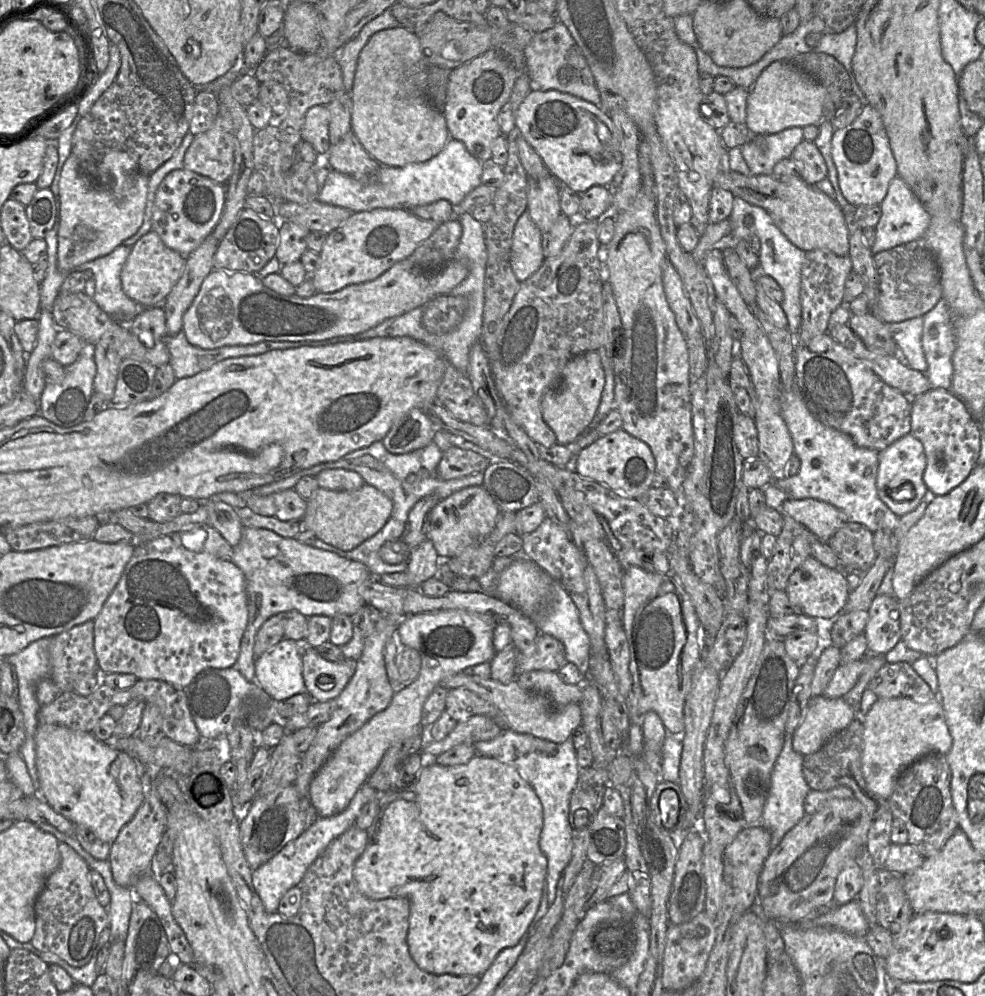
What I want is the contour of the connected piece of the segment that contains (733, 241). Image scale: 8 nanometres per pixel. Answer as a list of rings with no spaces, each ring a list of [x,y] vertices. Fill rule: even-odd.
[[[736,196],[733,200],[733,209],[729,216],[731,232],[721,239],[721,251],[725,247],[735,248],[741,240],[748,242],[750,237],[758,237],[760,240],[759,266],[762,273],[771,276],[779,284],[783,291],[781,306],[788,320],[787,330],[797,336],[802,322],[802,306],[800,301],[801,272],[805,261],[805,251],[795,246],[775,225],[769,213],[762,207],[752,205],[744,199]],[[751,215],[754,218],[752,226],[744,223],[744,218]]]

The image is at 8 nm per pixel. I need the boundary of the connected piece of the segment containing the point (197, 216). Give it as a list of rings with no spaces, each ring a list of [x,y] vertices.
[[[183,168],[171,171],[156,191],[151,229],[167,247],[186,257],[212,233],[220,221],[225,200],[224,184]]]

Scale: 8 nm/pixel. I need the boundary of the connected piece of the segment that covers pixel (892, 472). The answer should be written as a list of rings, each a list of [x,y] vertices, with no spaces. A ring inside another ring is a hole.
[[[912,433],[906,434],[890,446],[879,452],[879,466],[876,479],[877,494],[879,498],[895,513],[901,517],[913,511],[920,502],[926,498],[928,488],[923,480],[926,468],[926,454],[921,441]],[[902,484],[911,484],[915,490],[915,497],[906,502],[897,502],[888,495],[888,489],[893,489]]]

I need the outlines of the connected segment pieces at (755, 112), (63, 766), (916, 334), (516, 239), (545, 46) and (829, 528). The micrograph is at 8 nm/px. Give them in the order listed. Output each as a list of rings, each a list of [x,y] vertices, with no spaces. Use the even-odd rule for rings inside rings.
[[[774,61],[762,70],[749,90],[747,127],[752,134],[770,135],[791,127],[819,125],[824,120],[826,96],[823,85],[803,71],[795,61]]]
[[[40,724],[37,728],[35,735],[36,745],[36,767],[38,772],[38,779],[41,788],[41,796],[43,799],[57,812],[62,814],[68,820],[74,824],[82,825],[90,829],[99,839],[109,844],[112,844],[118,837],[121,829],[131,821],[136,814],[137,810],[144,801],[146,792],[145,784],[145,765],[138,763],[129,754],[120,751],[113,747],[108,742],[102,742],[97,740],[92,733],[72,730],[68,727],[53,724]]]
[[[923,316],[886,323],[902,360],[912,369],[925,373],[928,364],[922,347]]]
[[[526,209],[515,225],[510,252],[510,263],[517,280],[520,283],[527,280],[544,260],[542,232]]]
[[[557,20],[552,28],[533,34],[531,41],[524,48],[524,54],[525,72],[532,83],[532,89],[557,90],[600,106],[601,98],[591,69],[581,49],[562,22]]]
[[[788,498],[783,502],[780,511],[804,525],[823,542],[828,542],[846,522],[843,513],[836,507],[812,498]]]

